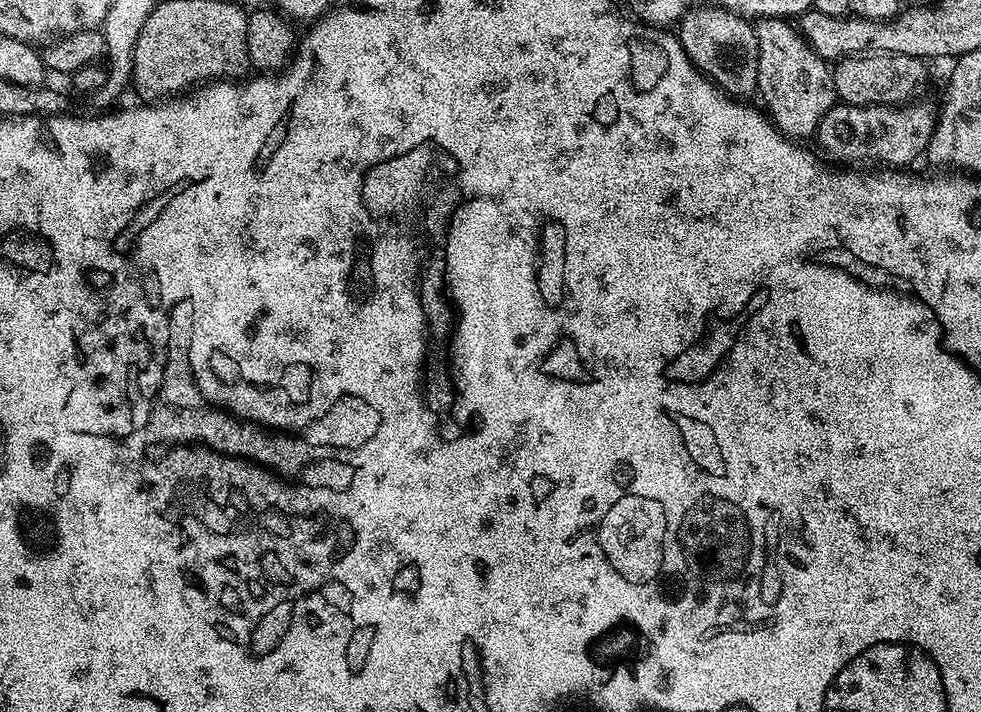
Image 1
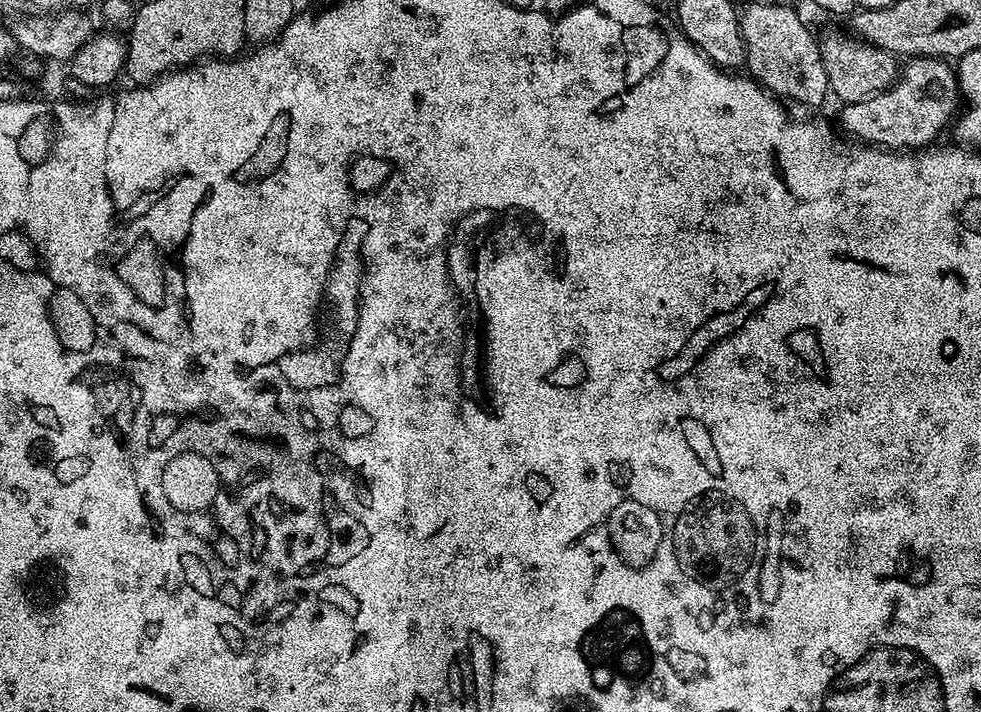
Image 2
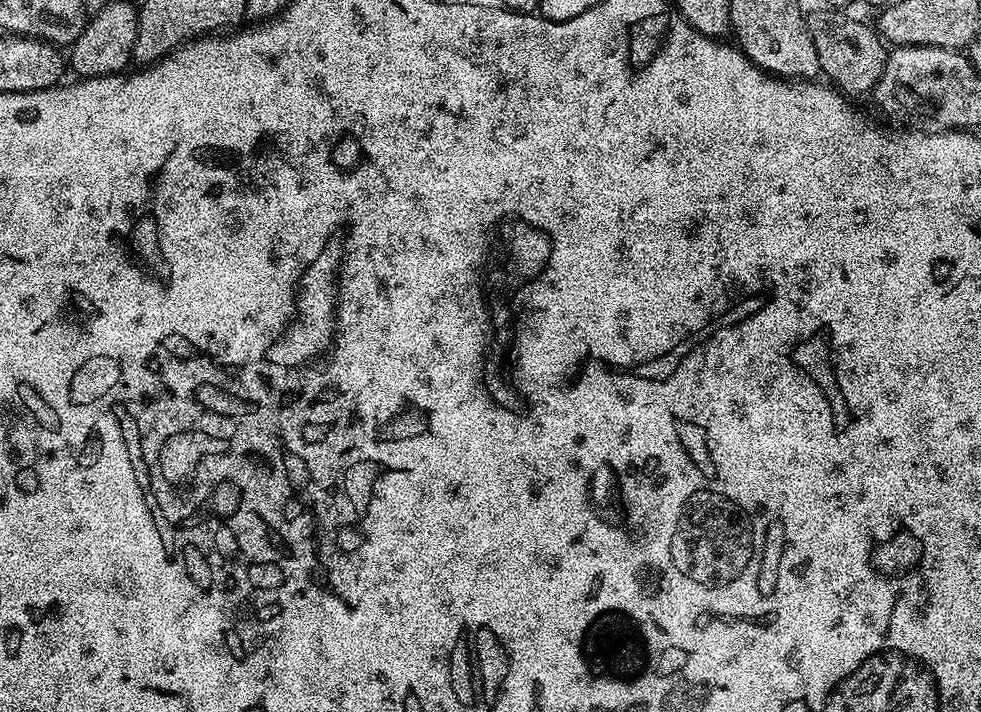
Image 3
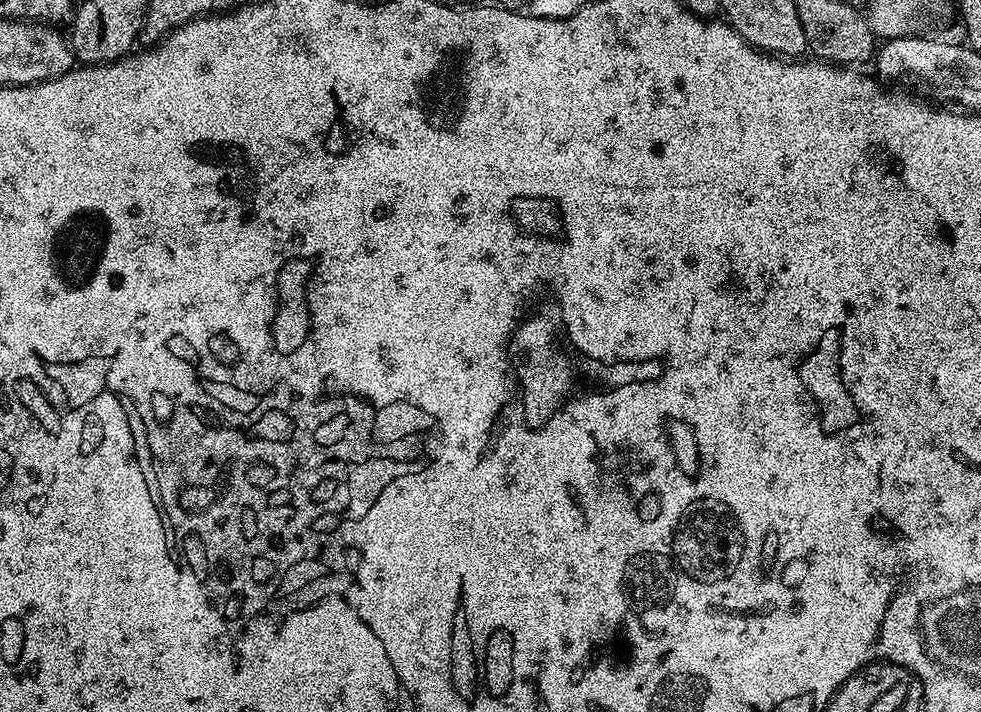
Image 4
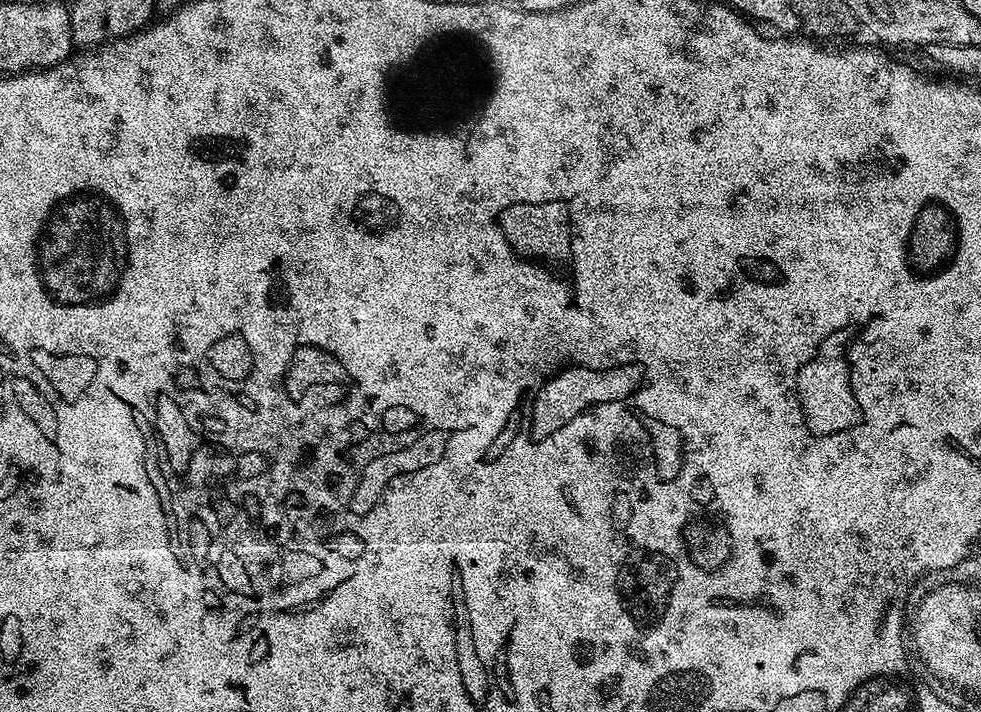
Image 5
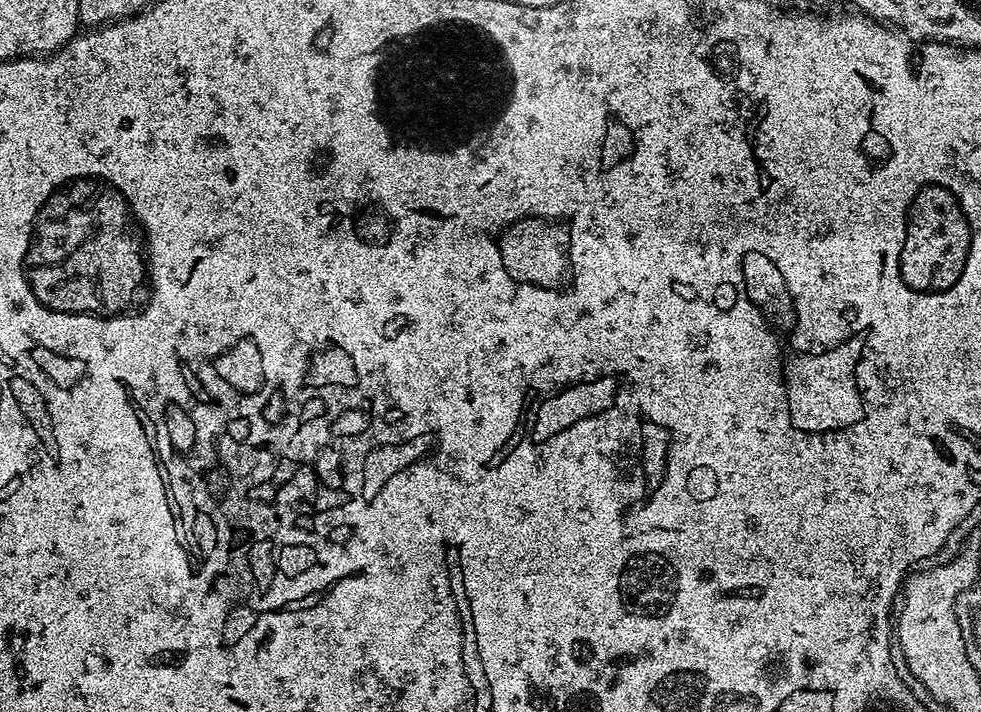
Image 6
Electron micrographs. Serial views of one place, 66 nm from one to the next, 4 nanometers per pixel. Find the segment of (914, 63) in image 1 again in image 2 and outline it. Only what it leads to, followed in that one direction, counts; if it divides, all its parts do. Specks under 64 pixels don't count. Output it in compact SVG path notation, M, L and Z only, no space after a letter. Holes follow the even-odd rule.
M832 32L820 40L822 66L826 66L826 78L833 97L836 95L844 104L862 103L896 83L898 60L891 52L875 48L865 40L845 32Z

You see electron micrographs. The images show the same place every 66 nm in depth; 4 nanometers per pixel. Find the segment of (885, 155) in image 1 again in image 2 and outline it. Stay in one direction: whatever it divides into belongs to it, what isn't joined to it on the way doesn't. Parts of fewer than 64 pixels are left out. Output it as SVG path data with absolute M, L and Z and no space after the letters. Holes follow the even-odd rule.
M913 57L901 69L896 83L862 103L844 104L840 112L839 127L857 141L869 143L885 150L922 150L953 121L960 102L955 69L939 57Z

